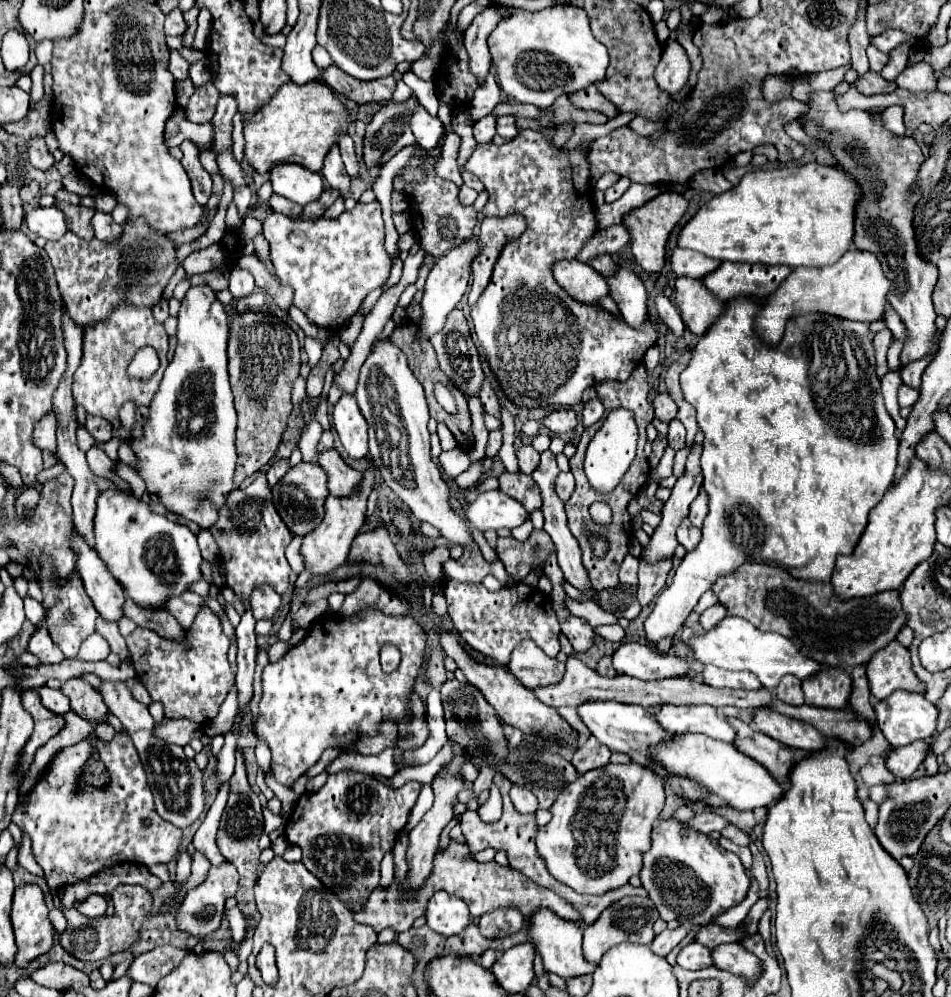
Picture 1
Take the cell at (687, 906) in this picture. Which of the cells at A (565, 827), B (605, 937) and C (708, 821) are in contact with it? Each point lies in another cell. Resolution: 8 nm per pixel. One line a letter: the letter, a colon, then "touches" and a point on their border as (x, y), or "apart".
A: touches (649, 847)
B: touches (654, 906)
C: touches (693, 829)

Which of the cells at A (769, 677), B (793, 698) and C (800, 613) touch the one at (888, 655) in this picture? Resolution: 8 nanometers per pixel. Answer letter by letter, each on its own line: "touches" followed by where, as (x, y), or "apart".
A: apart
B: apart
C: touches (878, 650)

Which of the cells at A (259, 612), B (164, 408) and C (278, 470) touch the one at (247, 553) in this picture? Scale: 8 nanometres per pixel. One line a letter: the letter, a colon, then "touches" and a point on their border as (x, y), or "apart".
A: touches (264, 583)
B: touches (221, 508)
C: touches (267, 481)

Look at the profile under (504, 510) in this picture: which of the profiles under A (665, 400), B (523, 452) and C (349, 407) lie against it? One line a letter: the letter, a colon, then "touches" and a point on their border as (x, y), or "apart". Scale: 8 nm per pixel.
A: apart
B: apart
C: apart

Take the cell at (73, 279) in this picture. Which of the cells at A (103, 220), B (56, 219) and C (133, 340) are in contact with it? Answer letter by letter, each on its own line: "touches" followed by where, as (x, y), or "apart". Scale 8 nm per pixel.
A: touches (114, 240)
B: touches (58, 238)
C: touches (113, 309)

